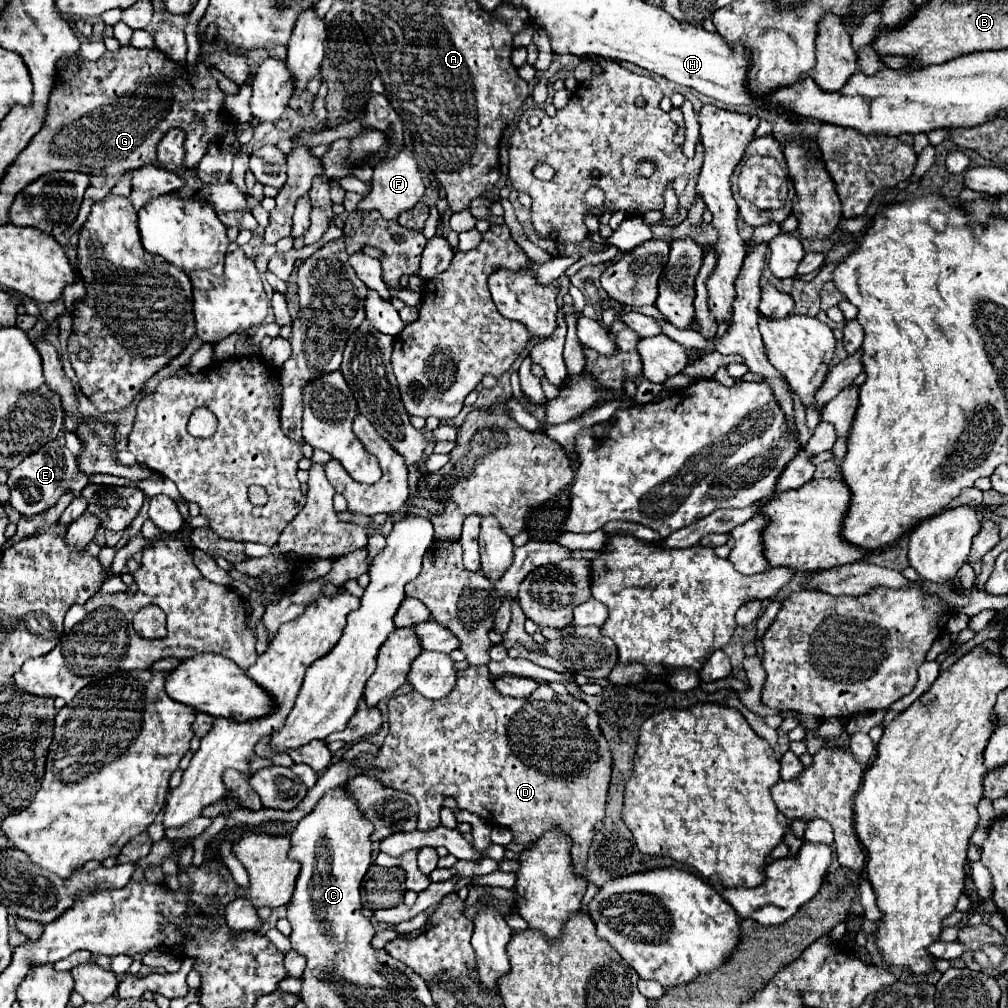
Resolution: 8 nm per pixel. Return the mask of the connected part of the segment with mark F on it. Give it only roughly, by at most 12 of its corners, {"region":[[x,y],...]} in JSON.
{"region":[[404,148],[374,166],[358,210],[398,220],[424,196],[414,154]]}

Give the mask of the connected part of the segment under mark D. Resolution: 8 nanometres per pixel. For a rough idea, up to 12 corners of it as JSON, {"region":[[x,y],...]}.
{"region":[[488,666],[440,700],[388,700],[350,764],[418,802],[443,796],[532,846],[570,836],[576,876],[606,812],[598,714]]}

